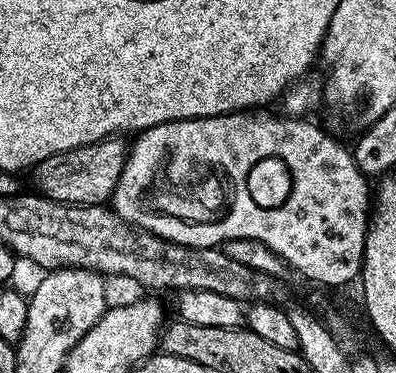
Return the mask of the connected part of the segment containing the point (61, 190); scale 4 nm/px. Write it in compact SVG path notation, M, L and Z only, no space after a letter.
M119 137L103 139L99 143L90 143L45 157L45 161L36 163L33 168L34 190L46 199L68 203L74 207L97 207L106 204L113 189L117 189L117 181L125 169L129 152L128 144L121 140Z

